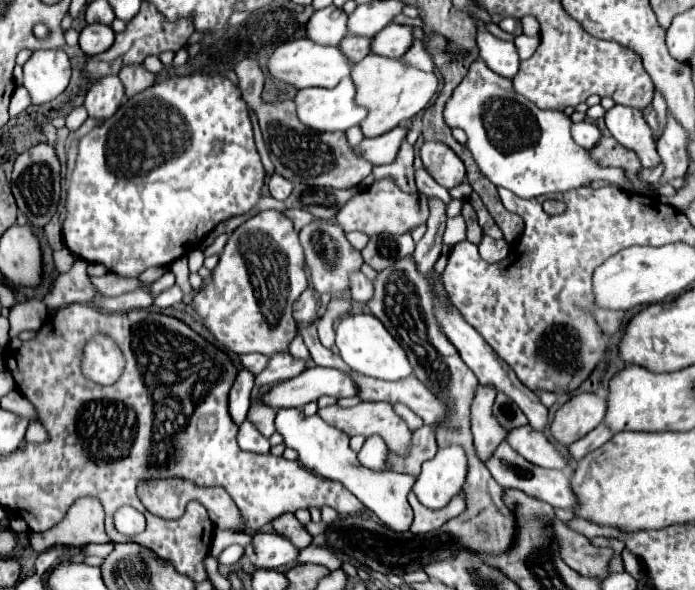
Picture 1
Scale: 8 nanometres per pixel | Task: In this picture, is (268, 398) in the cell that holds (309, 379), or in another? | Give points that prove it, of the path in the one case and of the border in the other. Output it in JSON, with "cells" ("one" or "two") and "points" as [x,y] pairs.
{"cells":"one","points":[[302,391]]}

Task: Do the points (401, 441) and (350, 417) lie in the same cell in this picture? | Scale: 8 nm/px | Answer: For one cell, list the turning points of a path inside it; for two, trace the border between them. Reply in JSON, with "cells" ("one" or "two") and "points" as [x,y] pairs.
{"cells":"one","points":[[356,419]]}

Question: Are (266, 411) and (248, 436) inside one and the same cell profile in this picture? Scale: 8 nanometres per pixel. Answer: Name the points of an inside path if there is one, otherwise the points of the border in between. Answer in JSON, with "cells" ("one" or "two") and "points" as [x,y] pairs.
{"cells":"two","points":[[247,419],[265,438],[269,439]]}

